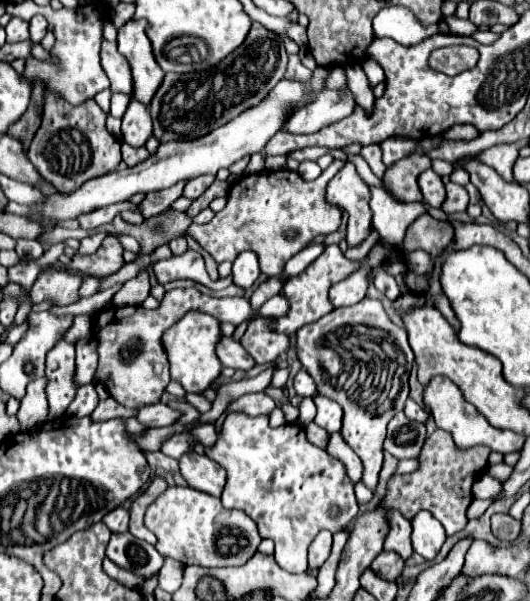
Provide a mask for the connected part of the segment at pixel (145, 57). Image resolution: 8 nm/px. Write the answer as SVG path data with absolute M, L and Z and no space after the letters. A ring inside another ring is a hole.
M133 18L127 20L117 30L117 44L119 44L119 52L131 64L133 86L135 86L133 98L143 104L149 104L165 74L153 58L151 42L145 34L145 26L147 26L147 22L143 22L143 20L139 20L139 22L135 22Z

